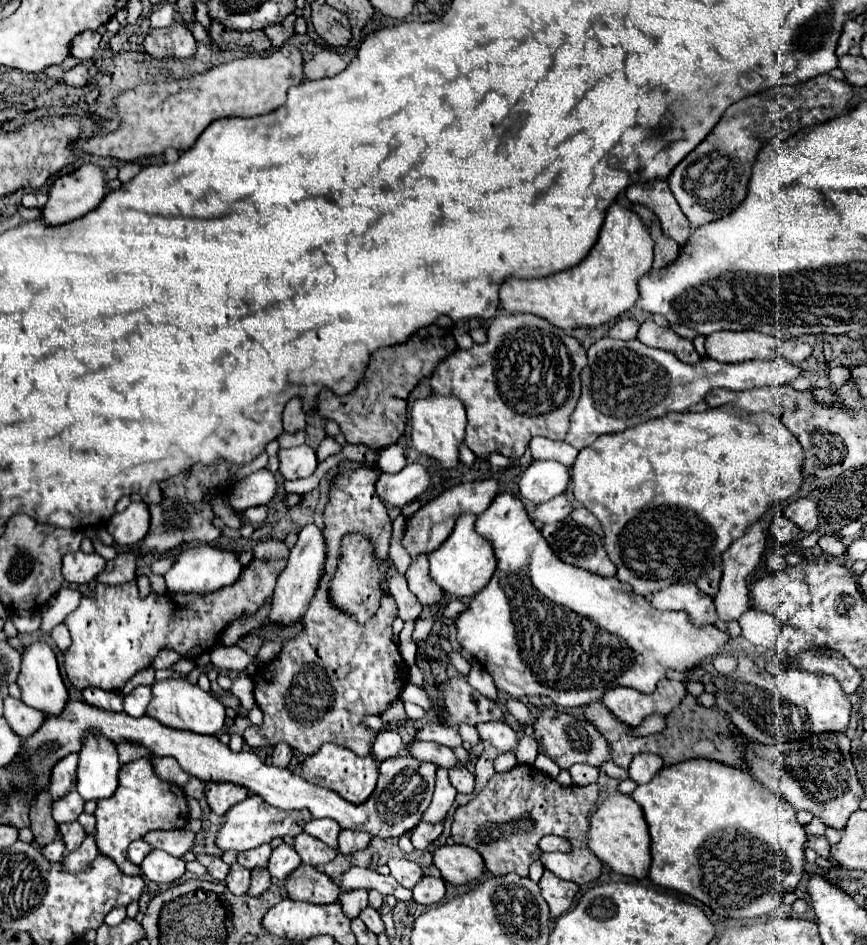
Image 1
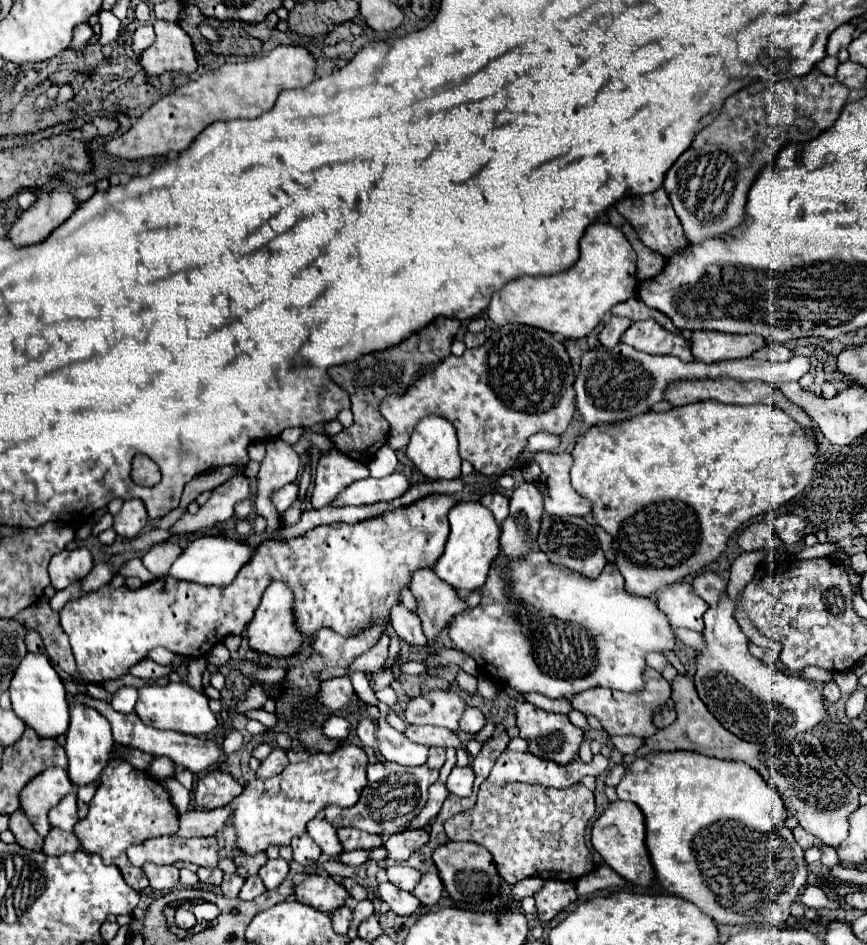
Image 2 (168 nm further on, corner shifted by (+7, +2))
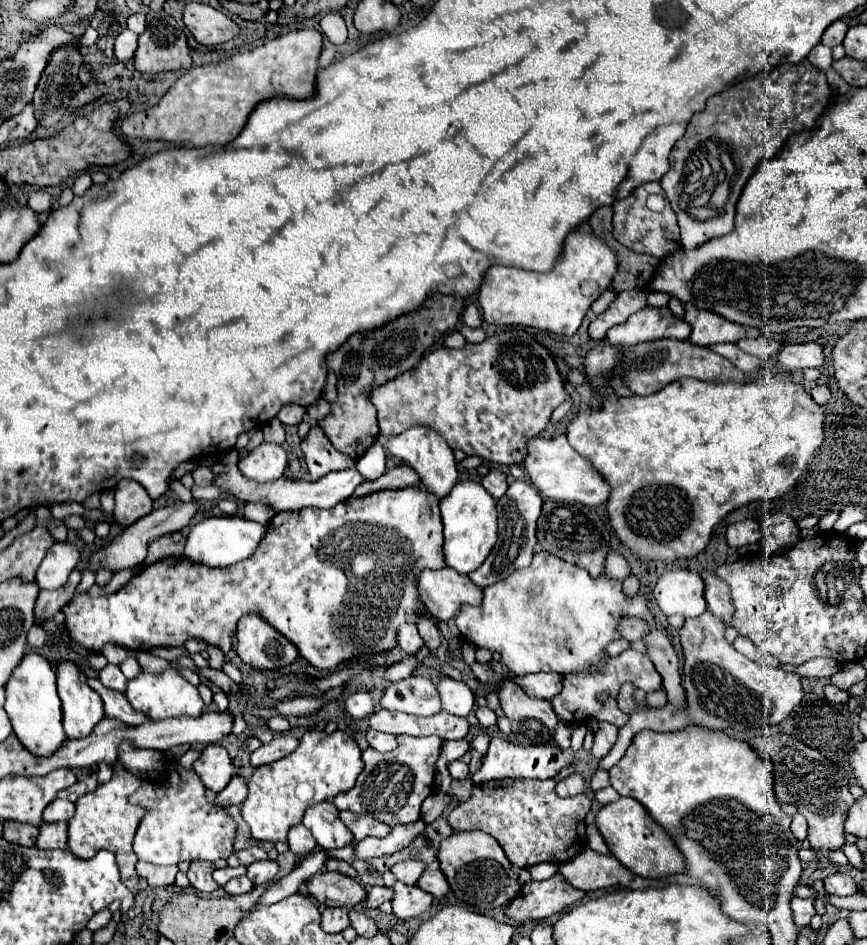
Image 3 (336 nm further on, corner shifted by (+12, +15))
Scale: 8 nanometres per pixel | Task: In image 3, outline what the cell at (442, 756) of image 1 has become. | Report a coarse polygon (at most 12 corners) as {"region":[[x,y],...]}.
{"region":[[367,731],[373,749],[387,753],[399,745],[395,735]]}

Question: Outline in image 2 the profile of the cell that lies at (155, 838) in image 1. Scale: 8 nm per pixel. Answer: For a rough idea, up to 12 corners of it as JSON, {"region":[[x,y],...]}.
{"region":[[232,806],[190,810],[180,816],[180,838],[214,836]]}

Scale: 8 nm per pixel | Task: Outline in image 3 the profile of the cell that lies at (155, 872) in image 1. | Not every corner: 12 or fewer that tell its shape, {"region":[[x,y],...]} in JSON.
{"region":[[137,861],[137,873],[151,887],[167,887],[175,881],[177,865],[149,865]]}

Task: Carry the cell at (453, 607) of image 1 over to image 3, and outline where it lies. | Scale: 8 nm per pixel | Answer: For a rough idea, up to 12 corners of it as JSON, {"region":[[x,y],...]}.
{"region":[[515,479],[497,501],[499,537],[469,579],[487,587],[535,553],[543,499]]}

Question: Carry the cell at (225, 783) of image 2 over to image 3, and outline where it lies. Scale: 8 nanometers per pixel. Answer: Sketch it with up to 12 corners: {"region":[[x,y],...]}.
{"region":[[207,745],[193,769],[213,793],[235,775],[223,745]]}

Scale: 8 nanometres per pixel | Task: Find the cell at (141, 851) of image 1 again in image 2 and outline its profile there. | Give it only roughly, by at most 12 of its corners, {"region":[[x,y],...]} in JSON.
{"region":[[172,836],[128,848],[134,866],[192,862],[216,868],[218,840]]}

